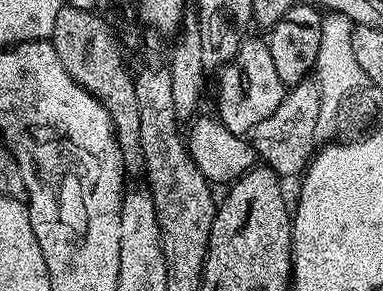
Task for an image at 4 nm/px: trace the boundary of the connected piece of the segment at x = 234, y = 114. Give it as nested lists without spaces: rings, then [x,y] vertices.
[[[246,37],[235,60],[222,66],[217,78],[216,117],[228,130],[237,135],[248,135],[260,122],[267,120],[285,98],[287,87],[279,80],[279,71],[271,61],[268,41]]]

